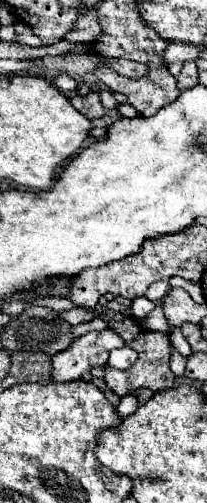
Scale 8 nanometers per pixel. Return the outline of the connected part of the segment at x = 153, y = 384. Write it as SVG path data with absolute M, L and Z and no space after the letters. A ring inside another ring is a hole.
M143 331L140 337L137 337L131 342L127 343L131 348L138 351L138 361L126 369L126 371L118 371L112 367L106 367L106 375L104 381L106 385L120 397L134 393L140 387L152 389L152 391L162 391L162 389L170 389L174 385L174 373L170 371L168 359L170 359L170 339L168 335L164 335L159 331Z

